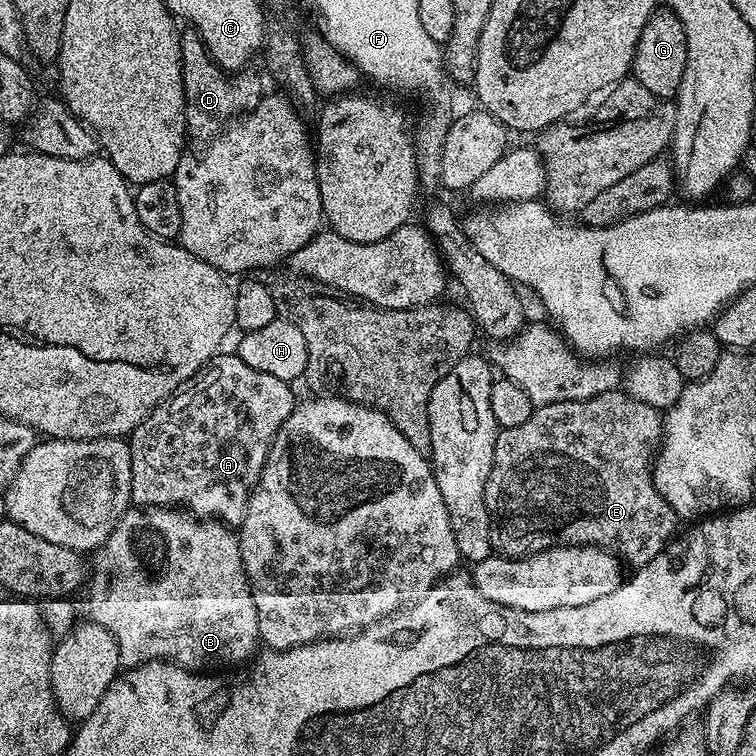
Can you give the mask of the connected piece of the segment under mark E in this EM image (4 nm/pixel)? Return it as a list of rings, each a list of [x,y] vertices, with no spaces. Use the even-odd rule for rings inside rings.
[[[615,390],[600,393],[597,396],[582,401],[554,402],[553,405],[537,407],[522,422],[522,426],[500,428],[496,434],[494,446],[494,462],[490,470],[490,478],[486,482],[486,510],[490,514],[492,529],[490,538],[493,549],[501,556],[533,556],[542,550],[556,548],[559,544],[594,544],[598,548],[606,548],[609,552],[620,557],[625,565],[632,564],[633,569],[641,568],[650,563],[660,551],[668,547],[670,541],[677,535],[676,511],[658,494],[656,483],[652,477],[654,457],[659,449],[664,434],[661,413],[654,406],[646,406],[646,402],[638,402],[638,398],[629,396],[627,391]]]

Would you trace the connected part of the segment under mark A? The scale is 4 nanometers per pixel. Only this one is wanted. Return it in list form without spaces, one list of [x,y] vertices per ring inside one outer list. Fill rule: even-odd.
[[[217,354],[196,373],[194,379],[187,386],[172,393],[163,404],[149,414],[142,423],[132,431],[128,440],[130,450],[130,474],[132,475],[132,504],[136,506],[179,506],[197,518],[211,518],[229,526],[239,525],[244,518],[244,511],[248,505],[248,498],[253,488],[260,481],[268,451],[275,438],[277,430],[286,418],[296,409],[298,396],[292,393],[293,385],[282,378],[274,378],[274,374],[266,374],[262,370],[254,370],[254,366],[246,366],[242,358],[235,354]]]

